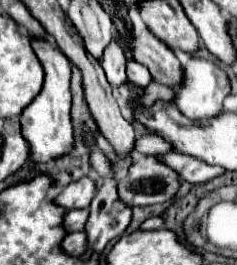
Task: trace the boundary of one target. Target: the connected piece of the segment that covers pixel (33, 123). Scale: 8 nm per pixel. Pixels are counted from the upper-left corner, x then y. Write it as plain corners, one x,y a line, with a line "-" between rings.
30,38
30,44
44,66
44,86
40,94
22,110
20,124
22,134
30,140
32,158
36,162
48,162
62,156
72,148
72,124
70,124
70,60
58,50
56,44
42,38

